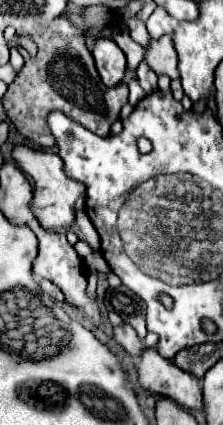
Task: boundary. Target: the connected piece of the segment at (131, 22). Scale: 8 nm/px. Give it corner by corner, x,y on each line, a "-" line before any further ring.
132,16
126,22
126,25
129,28
131,38
147,49
150,42
150,36
145,24
137,20
135,16

